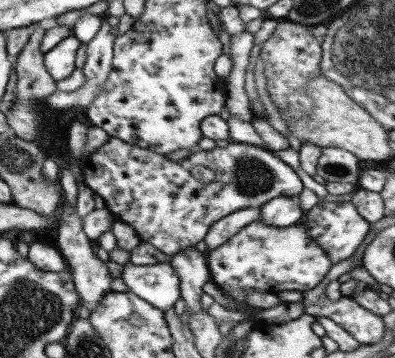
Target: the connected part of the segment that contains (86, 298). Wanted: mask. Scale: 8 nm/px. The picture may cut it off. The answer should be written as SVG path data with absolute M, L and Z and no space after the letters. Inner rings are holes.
M67 201L62 202L62 212L58 216L59 226L58 226L58 236L57 236L57 247L59 251L66 258L70 270L72 270L73 281L81 296L81 306L88 307L90 312L96 310L96 306L100 304L100 299L112 290L111 282L112 278L108 267L106 267L106 262L102 261L96 255L95 242L86 236L83 231L83 222L81 221L76 207L68 205Z

